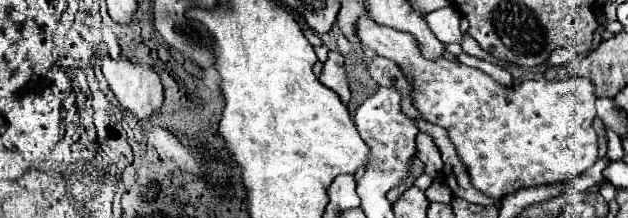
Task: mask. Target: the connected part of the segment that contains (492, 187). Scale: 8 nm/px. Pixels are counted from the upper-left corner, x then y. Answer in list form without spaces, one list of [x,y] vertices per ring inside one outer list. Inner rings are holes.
[[[372,19],[358,21],[358,37],[378,55],[396,61],[404,75],[408,75],[414,87],[412,105],[418,109],[422,119],[448,131],[448,137],[456,147],[458,159],[468,169],[472,185],[480,193],[500,201],[506,195],[516,193],[518,189],[572,181],[598,161],[598,135],[592,127],[592,121],[596,117],[594,103],[598,97],[594,93],[596,89],[592,81],[588,81],[586,77],[566,77],[560,81],[540,79],[524,81],[518,87],[502,87],[480,69],[466,67],[458,61],[448,61],[444,57],[438,57],[436,61],[424,57],[416,39],[410,33],[396,31],[392,27],[380,27]]]

